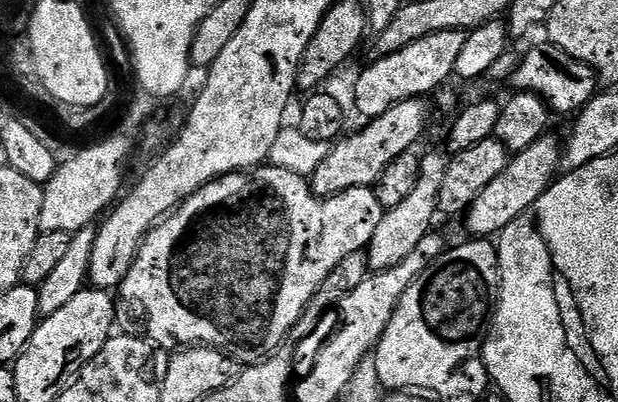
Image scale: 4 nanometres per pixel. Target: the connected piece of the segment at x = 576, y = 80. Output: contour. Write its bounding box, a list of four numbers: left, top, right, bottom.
[512,41,596,116]

